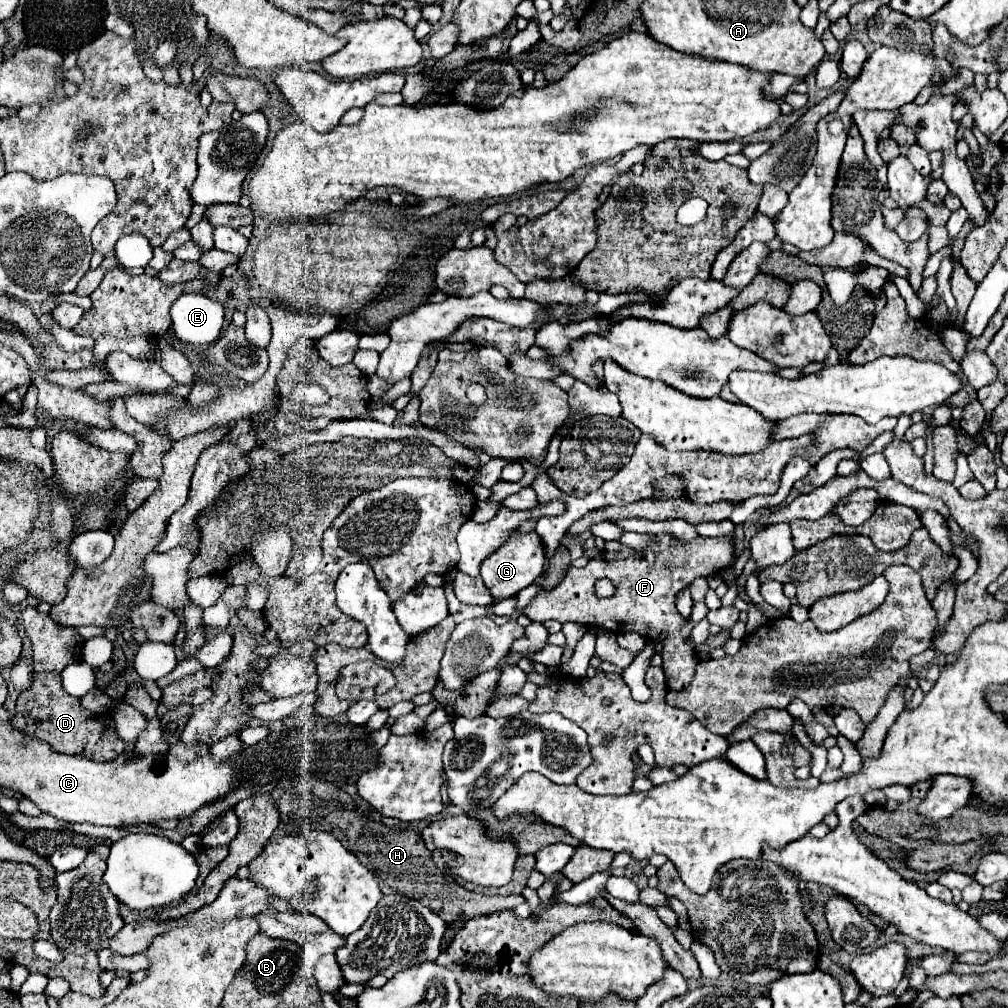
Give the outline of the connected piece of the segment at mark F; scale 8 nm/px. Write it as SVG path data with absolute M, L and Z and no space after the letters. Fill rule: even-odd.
M656 534L654 540L650 542L650 546L646 550L624 550L624 552L602 552L598 558L588 560L588 564L584 568L574 568L570 566L564 580L552 588L552 590L542 590L538 592L532 602L522 610L524 616L528 616L532 622L546 622L546 620L556 620L556 622L578 622L582 626L598 626L610 632L638 632L642 638L656 638L656 634L666 632L666 640L664 650L662 650L662 660L664 660L664 672L668 676L668 688L674 690L682 690L686 688L686 684L690 684L692 676L694 676L694 668L698 664L696 660L696 652L690 644L690 630L692 630L692 622L684 620L678 610L676 610L676 594L680 590L684 590L686 586L690 586L698 576L712 576L718 574L720 570L728 568L730 564L734 564L736 554L734 554L734 534L726 534L726 536L716 536L716 538L694 538L690 542L672 538L668 534ZM600 578L608 578L616 592L610 598L598 598L594 592L594 584Z

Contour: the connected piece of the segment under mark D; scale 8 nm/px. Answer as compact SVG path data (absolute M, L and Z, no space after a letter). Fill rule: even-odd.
M38 672L34 674L32 686L24 690L16 702L16 714L12 726L30 738L46 742L54 752L84 756L96 762L108 762L124 752L124 742L116 734L114 722L98 720L98 718L108 718L108 716L98 716L88 712L86 708L80 706L78 698L66 694L58 672Z

